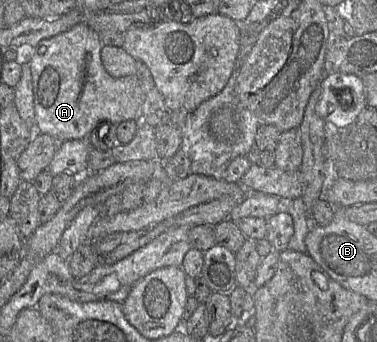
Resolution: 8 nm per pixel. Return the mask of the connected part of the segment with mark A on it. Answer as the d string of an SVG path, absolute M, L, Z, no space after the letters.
M79 23L56 36L43 39L35 46L29 61L33 85L35 132L48 134L58 141L87 139L101 121L115 125L126 120L142 120L144 94L135 75L113 78L101 61L102 43L99 34L84 23Z

